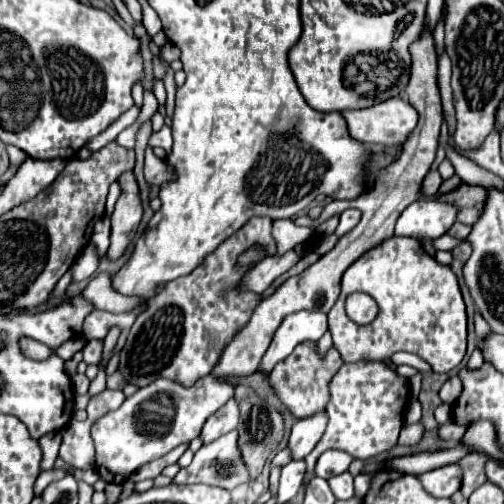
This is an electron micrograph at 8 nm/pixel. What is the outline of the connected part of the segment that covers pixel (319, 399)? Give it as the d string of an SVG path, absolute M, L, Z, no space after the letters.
M304 341L294 347L294 351L280 361L270 373L270 387L282 401L282 405L296 417L306 419L316 413L326 411L326 403L330 401L330 381L336 371L342 367L342 357L336 347L330 347L326 355L320 355L316 341Z

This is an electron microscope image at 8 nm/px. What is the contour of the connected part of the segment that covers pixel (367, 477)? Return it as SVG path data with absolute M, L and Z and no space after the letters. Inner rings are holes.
M376 471L372 474L359 474L354 479L354 487L356 487L356 497L364 497L366 493L368 493L368 489L370 489L370 483L372 483L372 479L379 471Z

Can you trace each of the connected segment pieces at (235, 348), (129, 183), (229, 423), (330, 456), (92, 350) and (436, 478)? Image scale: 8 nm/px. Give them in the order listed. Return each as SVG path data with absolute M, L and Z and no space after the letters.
M424 31L420 35L420 39L416 43L412 43L410 51L412 51L412 69L410 69L410 81L406 87L406 95L408 95L408 101L420 113L420 121L418 121L418 127L414 129L414 135L410 137L410 143L406 143L398 161L392 161L386 169L380 169L378 183L372 187L372 191L368 191L366 195L360 195L358 199L354 199L354 203L350 203L350 207L356 207L362 211L360 223L350 233L340 237L336 247L330 253L322 255L314 265L310 265L300 275L286 279L272 295L262 297L262 301L254 309L250 321L222 349L218 363L216 363L214 371L210 373L212 377L218 377L222 381L222 379L230 379L230 377L248 377L248 375L256 373L258 359L262 359L262 351L266 351L266 347L270 345L270 339L274 337L274 331L280 327L280 323L284 321L286 315L292 315L302 309L328 313L340 295L340 277L344 275L344 271L358 257L362 257L366 251L370 251L370 249L378 247L380 243L384 243L386 239L390 239L394 235L394 223L396 223L398 215L420 197L420 183L426 177L426 173L430 171L430 165L432 165L432 161L436 157L436 149L438 149L438 135L440 135L440 125L442 125L442 103L440 103L438 85L436 85L438 59L434 53L432 35L428 31Z
M126 171L120 177L120 183L122 183L122 195L110 217L112 231L110 231L110 247L106 253L108 261L116 261L126 253L142 219L142 201L134 173Z
M230 399L224 407L220 407L214 415L210 415L210 419L204 423L200 439L206 443L212 443L214 439L230 433L232 429L236 429L238 425L238 403L234 399Z
M326 451L320 455L318 463L316 463L316 475L322 479L330 479L334 475L340 475L342 471L346 471L352 463L352 457L342 453L342 451Z
M88 339L86 347L84 347L84 361L98 365L100 355L102 355L102 341L100 339Z
M444 465L432 471L426 471L422 475L418 475L422 487L426 491L430 491L430 495L434 497L450 497L452 493L456 493L460 489L460 481L462 481L462 471L458 471L458 467L452 465Z

